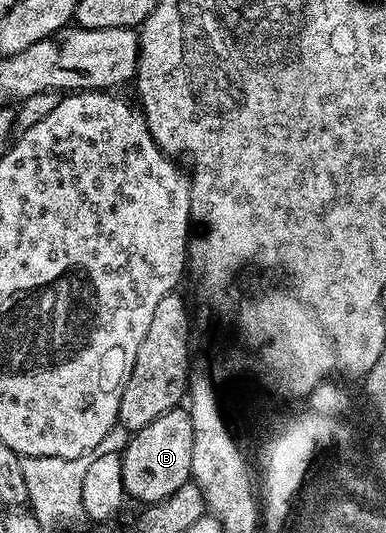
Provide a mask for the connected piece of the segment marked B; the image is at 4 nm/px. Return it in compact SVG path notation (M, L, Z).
M175 407L169 413L161 413L153 425L145 425L145 429L134 432L122 451L122 458L121 477L131 499L140 499L143 505L154 505L177 493L177 489L191 479L193 421L190 410Z

